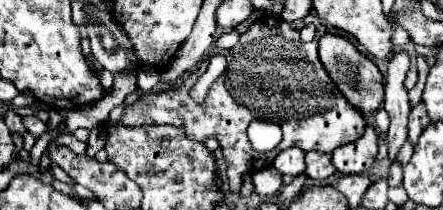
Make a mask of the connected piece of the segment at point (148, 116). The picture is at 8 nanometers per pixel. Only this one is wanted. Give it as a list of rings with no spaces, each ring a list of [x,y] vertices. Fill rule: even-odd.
[[[263,16],[255,20],[251,28],[241,34],[235,48],[221,50],[221,54],[227,58],[227,68],[211,84],[205,102],[193,102],[189,90],[207,70],[209,60],[203,60],[199,70],[179,88],[141,96],[137,104],[125,108],[123,120],[137,126],[151,122],[183,126],[185,134],[199,142],[215,136],[225,154],[227,178],[233,194],[239,194],[239,182],[243,174],[271,166],[275,156],[289,146],[297,146],[303,152],[333,152],[341,144],[357,140],[365,130],[365,118],[341,96],[341,92],[335,88],[335,82],[329,78],[317,58],[317,42],[325,32],[325,26],[321,22],[317,24],[317,36],[313,42],[301,42],[299,30],[307,24],[307,20],[315,22],[313,16],[295,22],[285,22],[277,16]],[[251,120],[267,120],[281,126],[283,140],[273,152],[255,152],[251,148],[247,140],[247,126]]]

